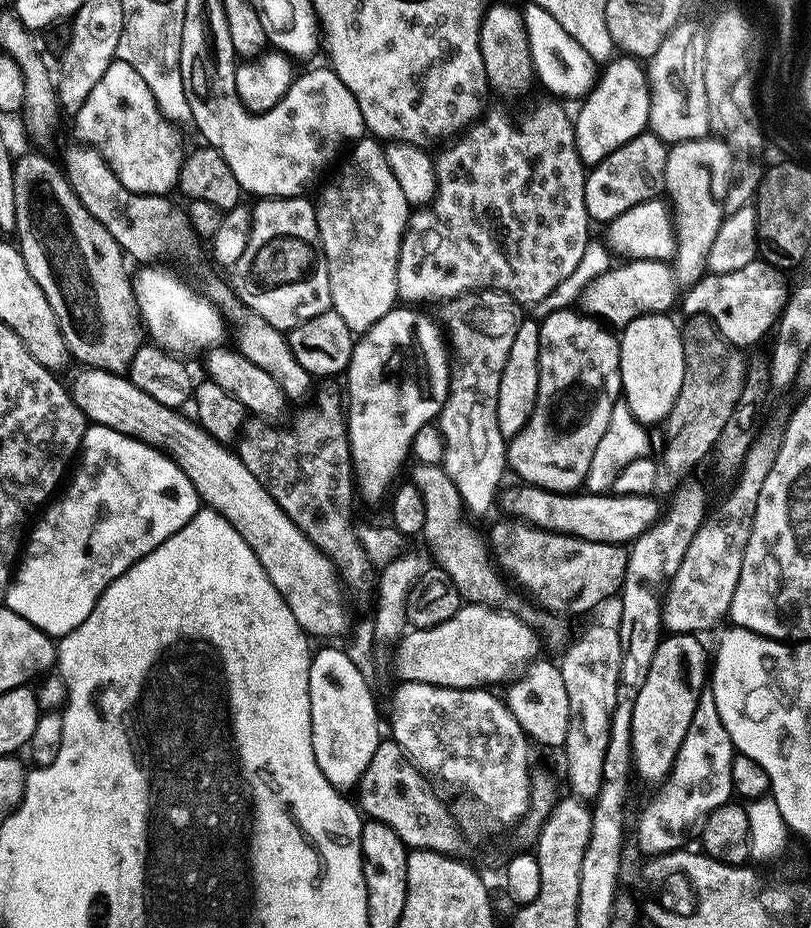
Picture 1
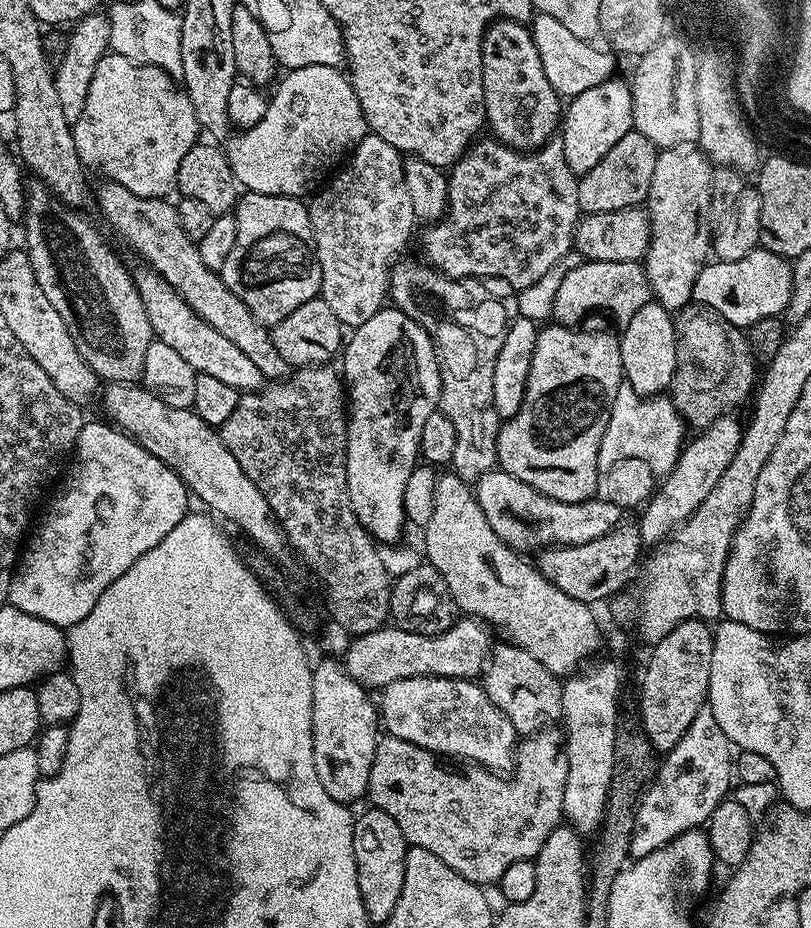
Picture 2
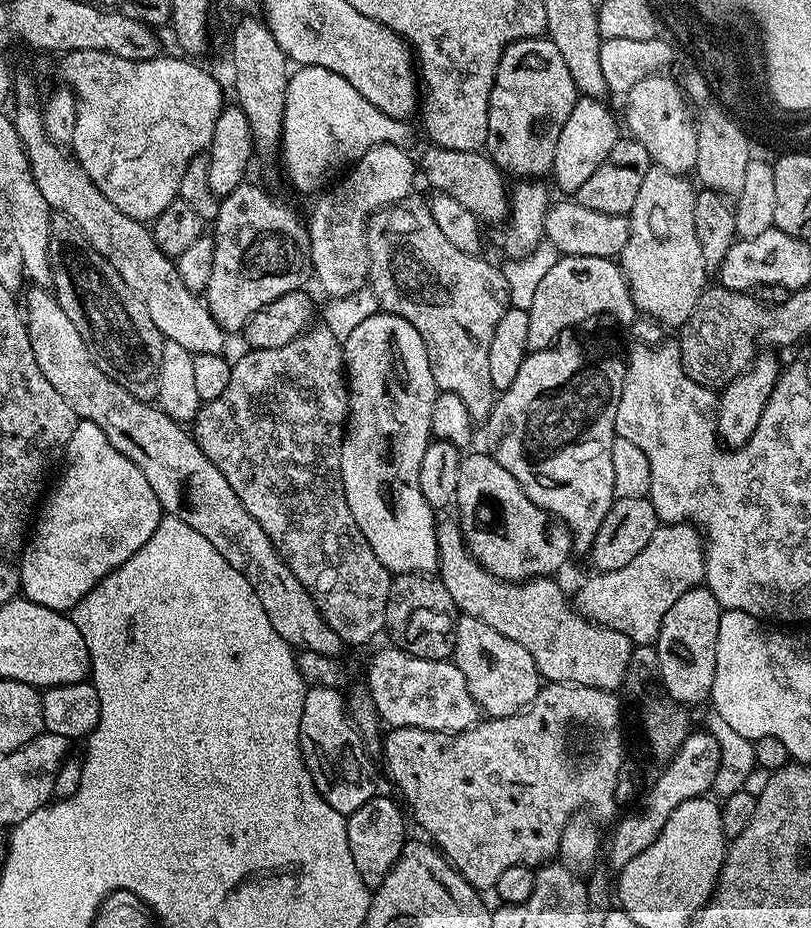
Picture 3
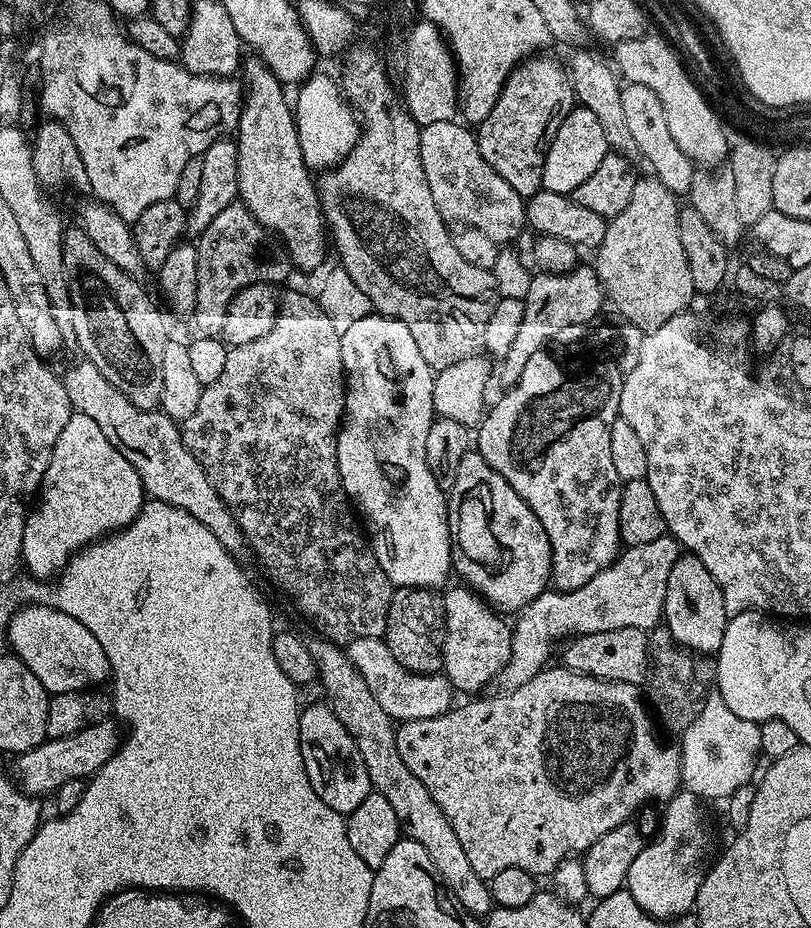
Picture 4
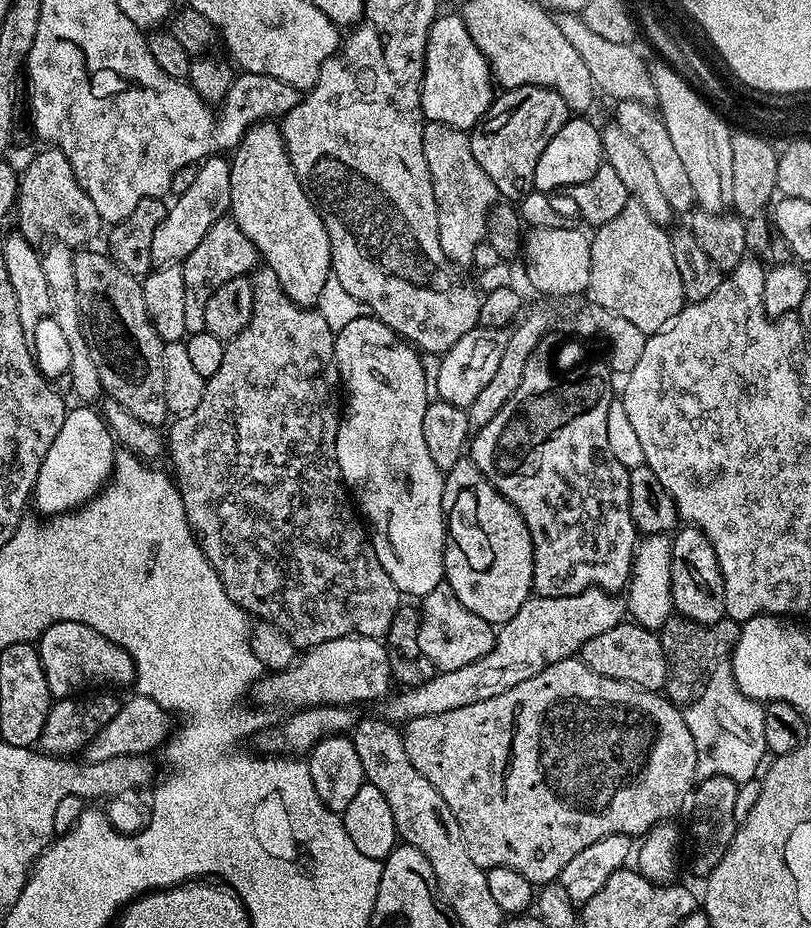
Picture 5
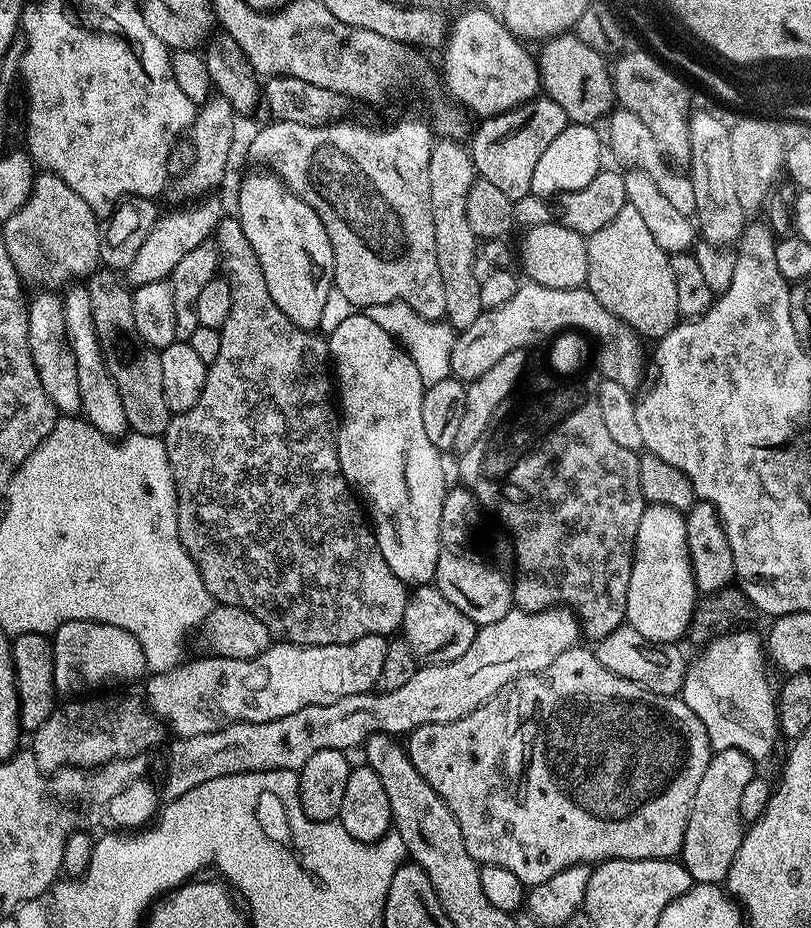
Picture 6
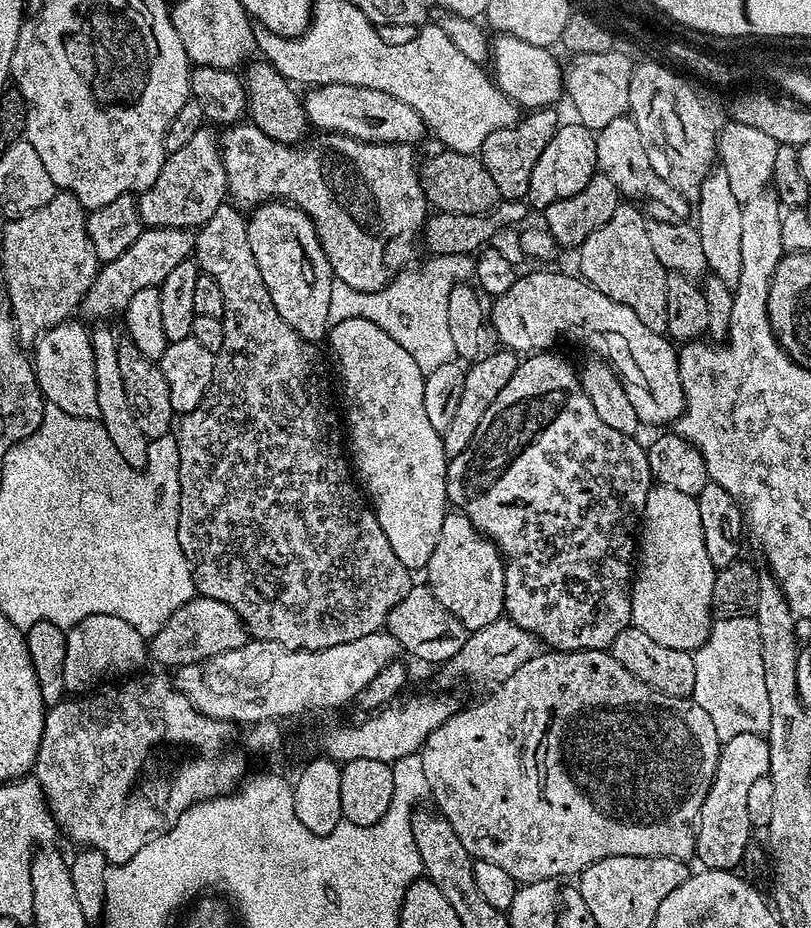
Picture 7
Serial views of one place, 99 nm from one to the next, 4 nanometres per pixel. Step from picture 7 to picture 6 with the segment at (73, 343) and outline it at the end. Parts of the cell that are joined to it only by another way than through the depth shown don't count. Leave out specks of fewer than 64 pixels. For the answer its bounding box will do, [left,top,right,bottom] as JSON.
[28,290,80,410]

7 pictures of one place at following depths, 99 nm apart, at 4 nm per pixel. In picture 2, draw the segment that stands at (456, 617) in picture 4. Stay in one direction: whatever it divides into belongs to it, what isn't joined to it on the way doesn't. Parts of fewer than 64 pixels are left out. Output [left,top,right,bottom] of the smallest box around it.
[482,642,561,734]

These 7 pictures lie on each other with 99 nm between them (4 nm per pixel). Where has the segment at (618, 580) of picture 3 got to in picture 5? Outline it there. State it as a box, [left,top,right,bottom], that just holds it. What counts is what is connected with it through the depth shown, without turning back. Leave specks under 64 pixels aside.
[382,588,626,722]

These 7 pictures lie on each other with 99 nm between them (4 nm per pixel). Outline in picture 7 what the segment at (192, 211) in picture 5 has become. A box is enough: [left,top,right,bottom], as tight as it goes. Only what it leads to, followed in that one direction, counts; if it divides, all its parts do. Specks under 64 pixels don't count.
[82,227,196,322]

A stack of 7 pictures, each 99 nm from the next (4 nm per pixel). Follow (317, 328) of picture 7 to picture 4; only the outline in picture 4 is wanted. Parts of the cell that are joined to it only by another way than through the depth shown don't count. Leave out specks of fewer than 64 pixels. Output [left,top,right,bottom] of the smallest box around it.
[234,59,326,272]

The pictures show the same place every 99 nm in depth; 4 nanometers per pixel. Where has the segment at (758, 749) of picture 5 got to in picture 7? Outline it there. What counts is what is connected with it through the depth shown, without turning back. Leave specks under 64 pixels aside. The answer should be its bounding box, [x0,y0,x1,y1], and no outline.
[691,614,770,742]

